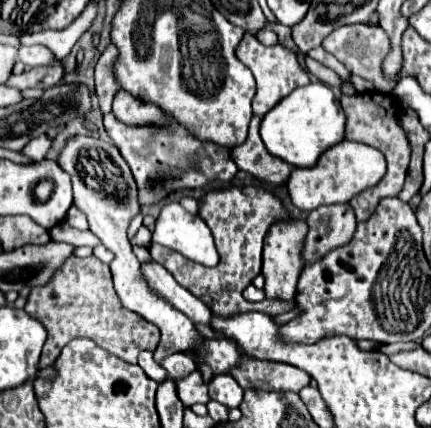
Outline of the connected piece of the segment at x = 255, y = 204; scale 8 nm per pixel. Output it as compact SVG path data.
M248 186L248 188L228 188L228 190L214 190L202 196L200 200L200 212L198 216L206 222L208 228L214 234L216 250L220 254L218 266L200 266L182 254L176 254L174 250L152 244L152 258L160 262L172 276L174 280L184 286L190 294L200 298L214 316L230 318L232 314L244 314L250 310L258 310L270 316L284 314L292 310L296 304L294 300L284 302L284 300L262 300L262 302L248 302L242 296L242 290L254 280L256 274L260 274L260 264L262 264L262 240L268 232L268 228L284 218L290 218L288 212L284 210L282 202L268 190L260 186Z

